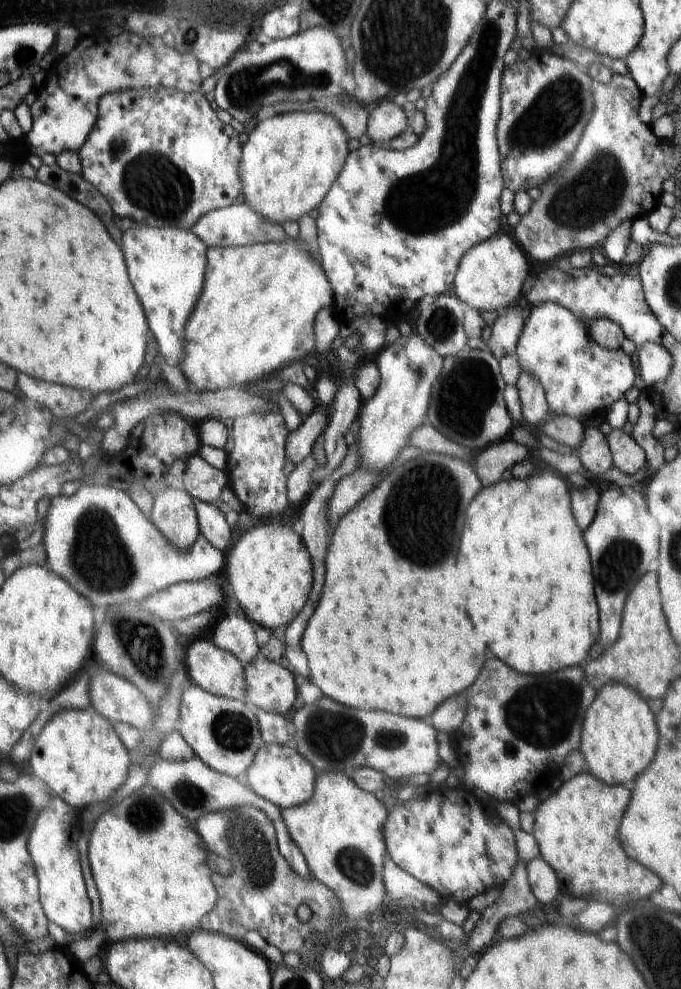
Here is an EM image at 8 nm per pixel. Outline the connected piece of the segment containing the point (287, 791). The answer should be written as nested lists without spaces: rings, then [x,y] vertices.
[[[264,743],[255,754],[253,763],[248,767],[244,777],[246,777],[246,784],[256,794],[280,809],[289,809],[309,802],[312,798],[316,772],[293,744]]]

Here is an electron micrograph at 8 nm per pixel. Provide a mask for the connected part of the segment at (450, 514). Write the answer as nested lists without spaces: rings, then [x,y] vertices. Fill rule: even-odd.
[[[426,451],[424,456],[414,457],[414,460],[408,460],[406,464],[402,464],[402,462],[394,464],[392,472],[386,474],[368,496],[364,496],[350,512],[347,512],[335,524],[325,558],[326,582],[324,582],[324,592],[322,592],[320,602],[316,605],[316,612],[313,612],[309,618],[300,644],[309,662],[310,680],[328,698],[350,708],[386,711],[428,720],[431,712],[439,704],[451,696],[465,692],[478,678],[480,668],[484,666],[484,660],[486,660],[486,644],[474,642],[474,640],[484,640],[484,632],[480,632],[480,628],[476,628],[472,618],[468,616],[466,600],[470,594],[470,580],[464,578],[464,574],[458,570],[456,554],[458,554],[462,524],[466,518],[466,506],[471,503],[471,500],[481,491],[482,487],[483,485],[470,460],[445,454],[432,454],[432,452]]]

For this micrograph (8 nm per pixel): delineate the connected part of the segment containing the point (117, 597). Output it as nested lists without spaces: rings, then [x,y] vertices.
[[[79,483],[64,494],[51,499],[44,515],[43,549],[46,567],[61,579],[68,580],[88,598],[93,607],[104,609],[121,604],[136,604],[148,595],[182,581],[197,581],[208,578],[222,570],[226,554],[214,548],[200,535],[192,548],[180,551],[164,538],[150,517],[139,508],[126,491],[110,485]]]

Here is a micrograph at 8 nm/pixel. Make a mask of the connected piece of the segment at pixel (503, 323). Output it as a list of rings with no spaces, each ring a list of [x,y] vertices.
[[[522,301],[501,311],[491,328],[492,333],[486,347],[497,359],[501,359],[502,356],[516,357],[517,344],[524,324],[519,312],[521,306],[525,306]]]

